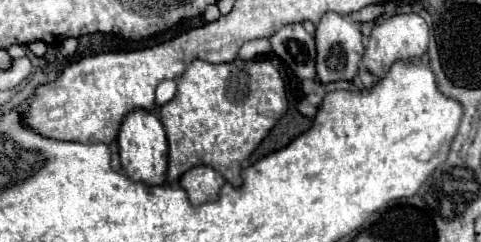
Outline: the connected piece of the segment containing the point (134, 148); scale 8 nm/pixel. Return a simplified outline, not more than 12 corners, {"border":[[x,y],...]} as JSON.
{"border":[[135,108],[117,144],[127,176],[163,184],[167,138],[159,118]]}

